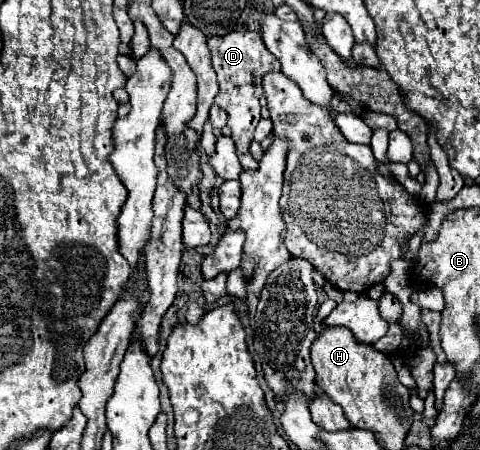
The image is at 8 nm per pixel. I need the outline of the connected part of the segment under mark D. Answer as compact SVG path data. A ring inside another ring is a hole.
M233 31L223 37L209 37L211 61L219 81L219 93L215 103L227 111L227 127L237 145L237 157L243 169L257 169L257 161L249 155L249 143L253 141L253 131L259 123L259 97L263 95L261 77L269 71L277 71L277 59L267 51L263 39L255 31Z

